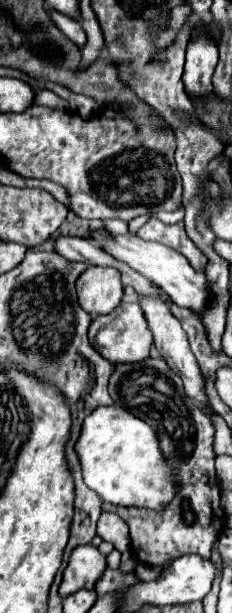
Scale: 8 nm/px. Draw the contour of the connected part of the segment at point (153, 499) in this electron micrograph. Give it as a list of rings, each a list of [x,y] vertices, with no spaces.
[[[100,406],[82,424],[82,434],[76,442],[76,452],[82,462],[82,476],[90,490],[104,502],[116,506],[136,506],[164,510],[176,496],[176,470],[168,468],[160,454],[160,438],[144,420],[136,418],[122,406]]]

